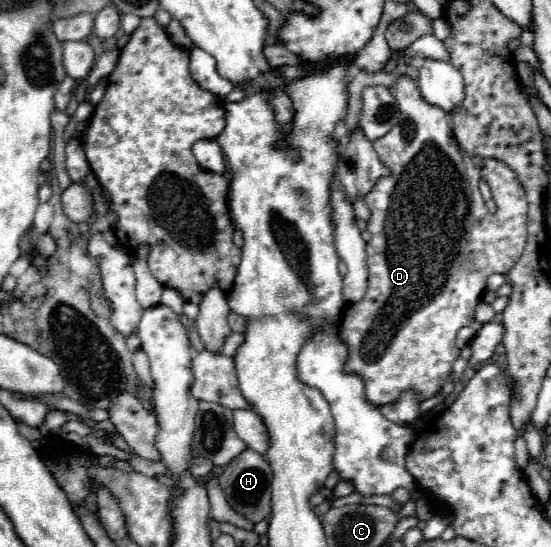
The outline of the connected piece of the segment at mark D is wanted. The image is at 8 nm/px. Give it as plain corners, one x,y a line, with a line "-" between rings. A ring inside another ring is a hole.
407,75
395,81
391,93
401,113
399,125
373,143
377,155
381,155
381,163
391,175
379,179
371,193
365,195
365,203
371,209
371,219
367,223
367,231
371,233
367,243
369,287
361,303
351,303
343,309
339,325
341,341
349,351
345,371
365,381
365,397
375,407
395,403
407,389
413,389
421,399
437,395
451,373
453,361
459,357
455,335
463,325
473,321
473,311
487,277
493,273
507,273
523,255
523,239
527,241
527,199
515,171
497,159
465,155
451,135
447,113
427,103
415,81
-
479,179
491,179
493,195
507,195
495,197
497,213
485,209
477,191

